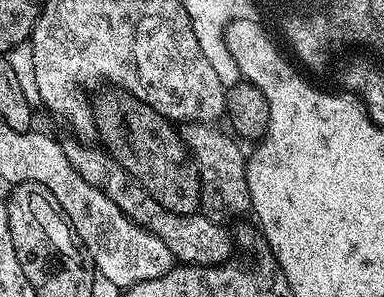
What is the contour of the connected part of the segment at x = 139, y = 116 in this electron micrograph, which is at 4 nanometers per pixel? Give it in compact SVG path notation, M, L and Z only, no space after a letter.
M111 86L106 90L108 92L103 92L96 100L90 101L93 128L94 131L99 131L98 143L103 151L112 156L117 166L129 173L145 191L153 194L153 198L157 198L157 202L161 202L165 210L173 214L196 215L200 211L199 195L203 184L199 180L199 168L189 162L187 145L183 143L180 129L160 112L153 110L153 106L138 100L131 92L125 92L118 86Z

